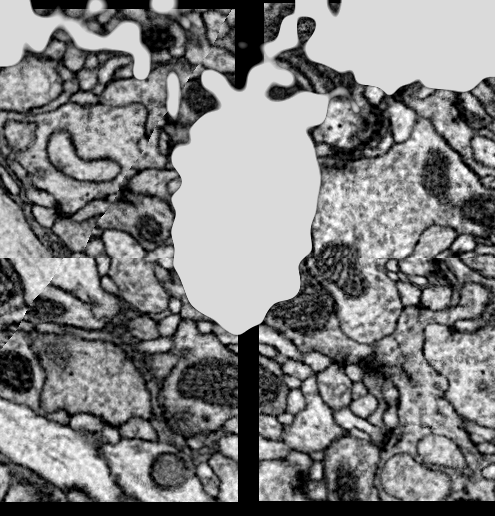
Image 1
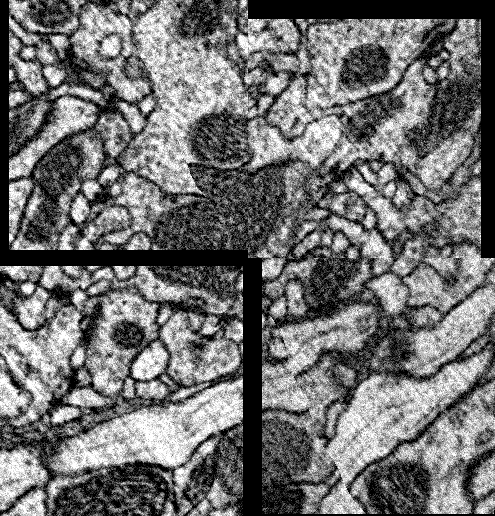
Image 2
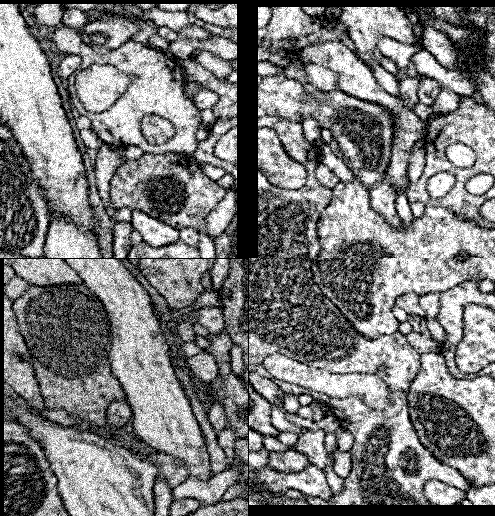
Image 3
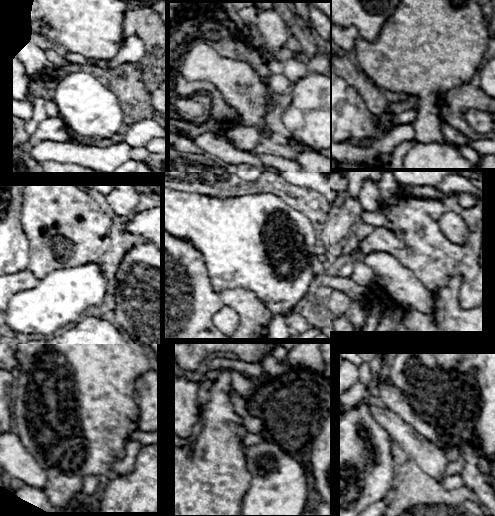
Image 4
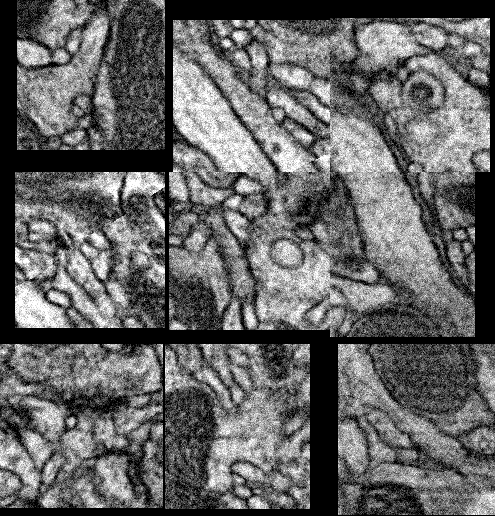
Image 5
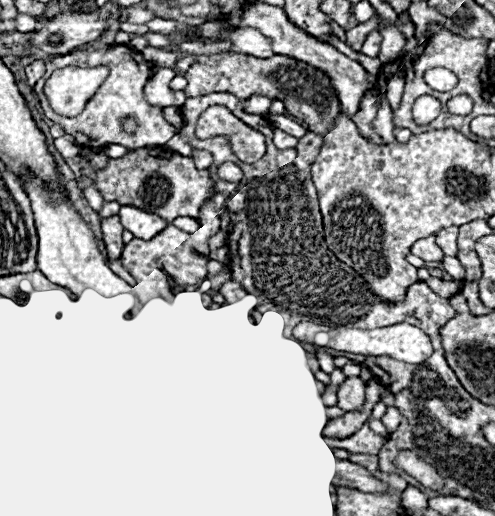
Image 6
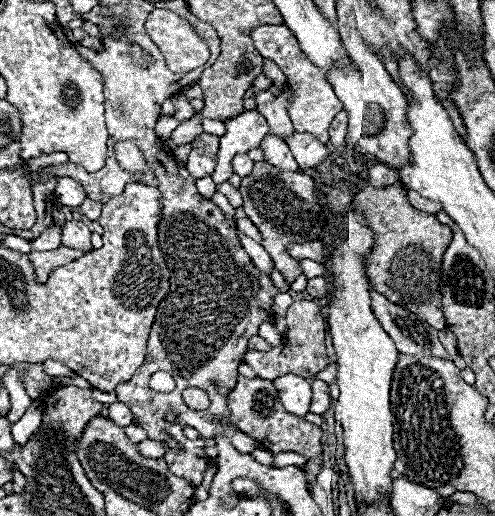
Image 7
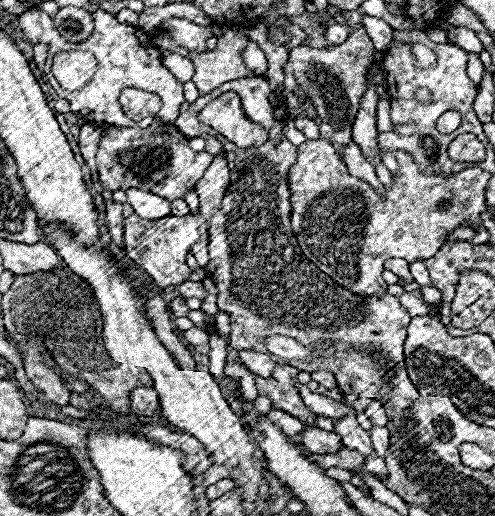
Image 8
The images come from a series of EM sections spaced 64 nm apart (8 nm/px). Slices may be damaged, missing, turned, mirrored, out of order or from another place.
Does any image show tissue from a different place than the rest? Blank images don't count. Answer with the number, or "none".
4

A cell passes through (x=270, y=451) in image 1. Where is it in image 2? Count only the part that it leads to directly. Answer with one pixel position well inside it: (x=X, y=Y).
(x=389, y=288)

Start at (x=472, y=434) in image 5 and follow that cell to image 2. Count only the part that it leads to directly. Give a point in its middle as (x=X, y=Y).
(x=346, y=374)

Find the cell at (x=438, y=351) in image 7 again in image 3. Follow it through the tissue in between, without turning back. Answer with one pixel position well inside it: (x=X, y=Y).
(x=37, y=269)

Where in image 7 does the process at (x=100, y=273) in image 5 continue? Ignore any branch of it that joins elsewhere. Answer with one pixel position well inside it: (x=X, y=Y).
(x=183, y=110)

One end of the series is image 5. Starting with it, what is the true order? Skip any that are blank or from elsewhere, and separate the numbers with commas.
5, 8, 3, 6, 2, 7, 1

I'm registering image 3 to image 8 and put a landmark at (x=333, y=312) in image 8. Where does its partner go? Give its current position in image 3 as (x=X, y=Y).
(x=340, y=341)

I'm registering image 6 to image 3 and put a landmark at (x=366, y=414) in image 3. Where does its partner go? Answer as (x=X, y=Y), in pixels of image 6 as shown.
(x=403, y=365)

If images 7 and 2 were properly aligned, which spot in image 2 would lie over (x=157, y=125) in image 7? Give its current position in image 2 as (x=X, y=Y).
(x=360, y=157)

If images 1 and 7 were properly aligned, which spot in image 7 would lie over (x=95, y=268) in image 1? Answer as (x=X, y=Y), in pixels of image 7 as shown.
(x=341, y=368)

